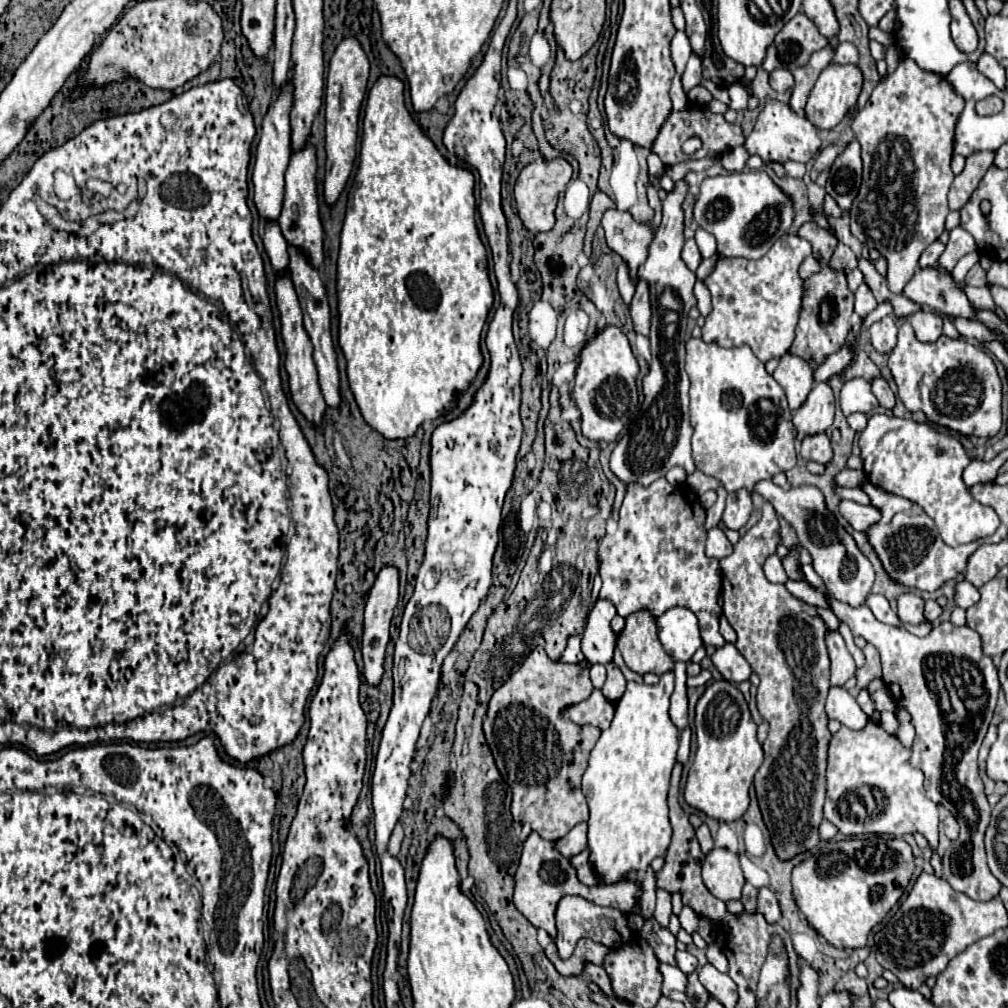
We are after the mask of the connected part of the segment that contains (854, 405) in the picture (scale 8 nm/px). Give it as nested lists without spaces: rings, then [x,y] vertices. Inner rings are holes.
[[[850,379],[840,391],[840,409],[848,417],[852,413],[870,413],[878,407],[878,401],[866,379]]]

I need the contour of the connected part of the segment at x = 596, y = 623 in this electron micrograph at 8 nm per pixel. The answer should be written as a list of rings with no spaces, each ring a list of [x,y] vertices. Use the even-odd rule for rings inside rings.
[[[598,599],[582,635],[582,653],[590,665],[610,663],[616,649],[616,635],[610,627],[610,621],[616,615],[616,607],[610,601]]]

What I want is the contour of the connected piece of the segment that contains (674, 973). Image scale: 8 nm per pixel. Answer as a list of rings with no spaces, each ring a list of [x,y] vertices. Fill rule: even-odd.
[[[660,963],[658,965],[658,971],[662,975],[662,995],[670,995],[672,989],[682,991],[682,993],[686,991],[688,981],[686,981],[686,975],[680,969],[674,969],[668,963]]]

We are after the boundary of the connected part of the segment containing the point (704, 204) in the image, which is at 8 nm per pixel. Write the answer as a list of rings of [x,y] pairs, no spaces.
[[[748,161],[742,171],[724,173],[716,177],[706,177],[700,185],[700,197],[694,205],[694,219],[706,231],[710,231],[718,241],[718,253],[722,257],[746,257],[746,259],[760,259],[766,251],[778,241],[792,225],[794,219],[794,203],[792,199],[768,177],[766,165],[764,169],[750,169]]]

